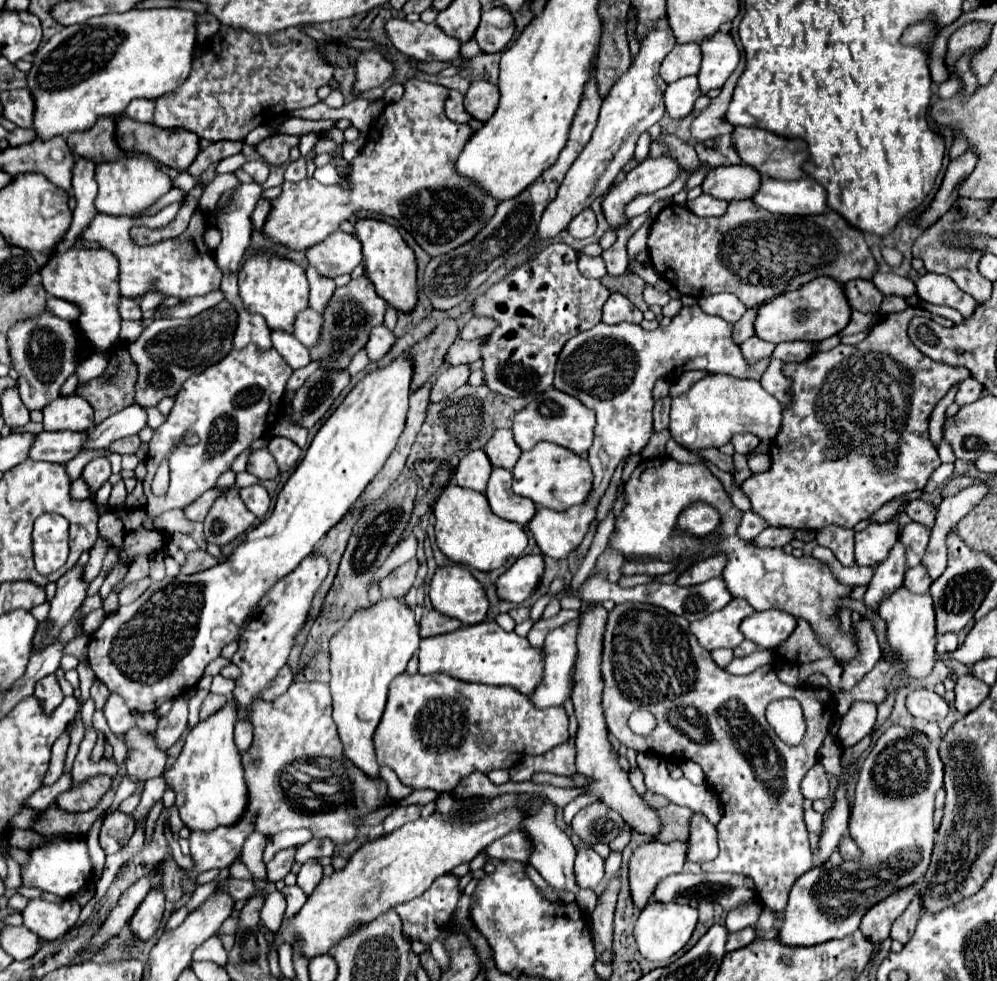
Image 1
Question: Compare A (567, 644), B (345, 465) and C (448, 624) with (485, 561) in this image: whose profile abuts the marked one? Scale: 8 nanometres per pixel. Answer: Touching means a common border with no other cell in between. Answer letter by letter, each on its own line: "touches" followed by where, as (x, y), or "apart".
A: apart
B: apart
C: apart

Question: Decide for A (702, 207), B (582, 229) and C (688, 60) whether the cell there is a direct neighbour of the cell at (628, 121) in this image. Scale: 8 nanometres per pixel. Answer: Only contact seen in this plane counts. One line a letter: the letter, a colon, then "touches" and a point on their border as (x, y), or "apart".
A: apart
B: touches (576, 215)
C: touches (661, 63)

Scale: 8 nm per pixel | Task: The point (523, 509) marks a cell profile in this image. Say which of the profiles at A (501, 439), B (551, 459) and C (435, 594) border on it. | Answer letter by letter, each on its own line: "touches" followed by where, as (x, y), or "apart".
A: touches (503, 468)
B: touches (520, 495)
C: apart

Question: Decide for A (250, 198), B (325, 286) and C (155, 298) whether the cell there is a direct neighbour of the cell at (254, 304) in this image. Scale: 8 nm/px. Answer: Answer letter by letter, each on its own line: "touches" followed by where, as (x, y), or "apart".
A: touches (240, 266)
B: touches (309, 287)
C: apart

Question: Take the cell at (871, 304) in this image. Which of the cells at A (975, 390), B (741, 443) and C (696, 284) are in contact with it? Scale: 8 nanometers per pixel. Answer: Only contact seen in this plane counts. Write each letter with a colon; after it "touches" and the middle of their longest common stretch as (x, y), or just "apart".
A: apart
B: apart
C: touches (857, 278)

